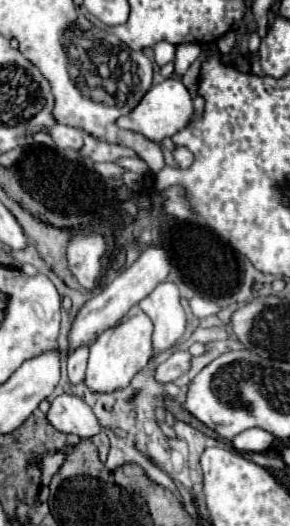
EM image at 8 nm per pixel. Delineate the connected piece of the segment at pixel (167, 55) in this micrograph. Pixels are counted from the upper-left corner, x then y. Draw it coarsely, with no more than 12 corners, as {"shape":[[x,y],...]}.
{"shape":[[161,41],[155,45],[155,63],[159,67],[173,61],[173,45]]}

